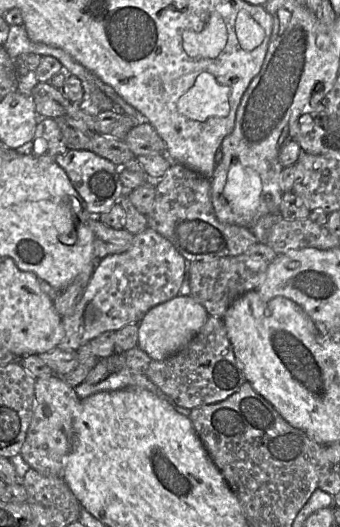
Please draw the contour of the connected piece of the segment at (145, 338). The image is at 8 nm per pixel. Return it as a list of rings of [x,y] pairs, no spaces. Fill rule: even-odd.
[[[177,295],[151,308],[138,324],[137,347],[154,360],[164,360],[183,349],[201,330],[209,314],[191,295]]]

